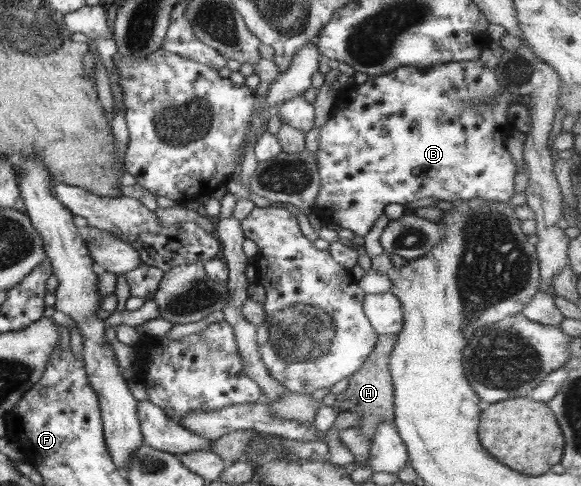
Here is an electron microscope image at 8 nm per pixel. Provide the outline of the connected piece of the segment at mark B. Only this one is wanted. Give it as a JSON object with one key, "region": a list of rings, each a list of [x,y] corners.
{"region":[[[480,59],[473,61],[447,62],[435,64],[431,67],[419,69],[417,67],[399,67],[392,73],[371,76],[363,85],[354,85],[340,89],[336,96],[331,118],[321,126],[319,131],[319,150],[316,153],[318,172],[321,180],[319,192],[317,192],[315,212],[324,222],[337,224],[340,228],[350,229],[355,234],[351,239],[353,245],[364,245],[364,236],[371,231],[378,217],[384,213],[384,207],[389,203],[401,203],[403,206],[421,199],[422,197],[436,197],[437,199],[456,203],[461,200],[481,198],[507,202],[515,192],[514,177],[517,167],[506,149],[506,141],[513,129],[512,121],[509,121],[507,110],[511,104],[521,104],[521,96],[509,94],[498,83],[498,78],[493,67],[485,67]]]}

